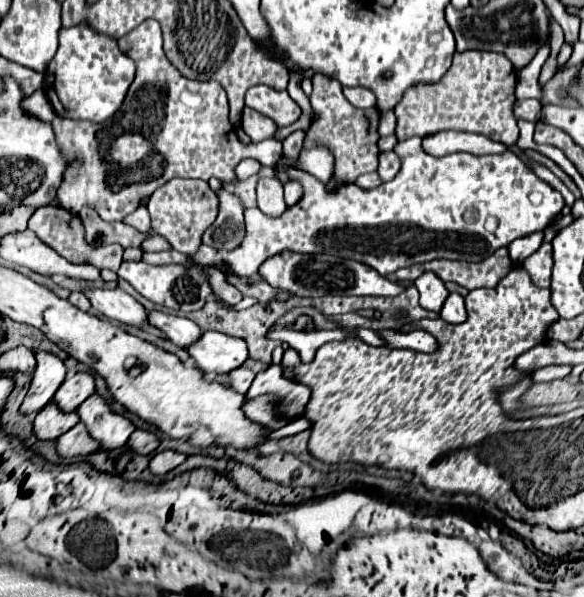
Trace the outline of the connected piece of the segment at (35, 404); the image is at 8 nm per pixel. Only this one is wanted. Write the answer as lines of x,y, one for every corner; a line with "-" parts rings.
37,352
35,360
37,366
33,372
31,388
21,404
21,412
27,416
35,416
43,406
47,406
65,380
65,364
55,354

